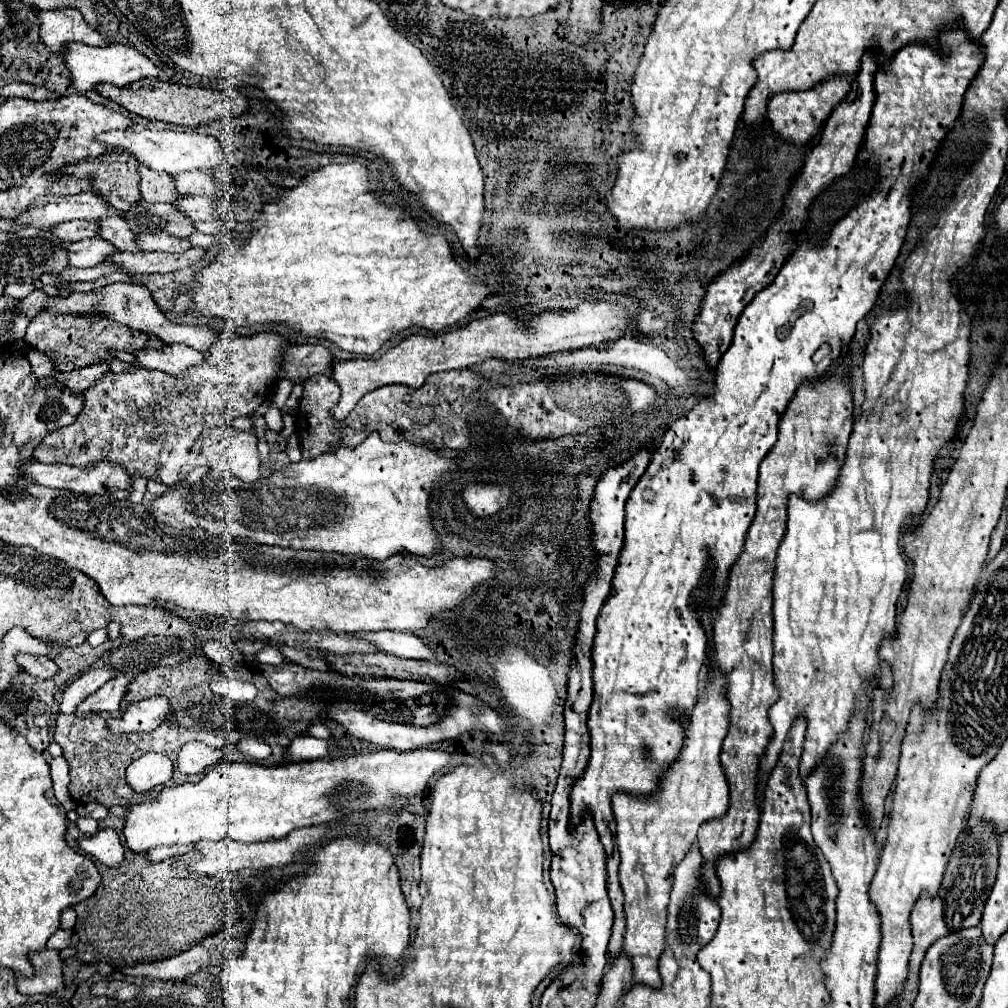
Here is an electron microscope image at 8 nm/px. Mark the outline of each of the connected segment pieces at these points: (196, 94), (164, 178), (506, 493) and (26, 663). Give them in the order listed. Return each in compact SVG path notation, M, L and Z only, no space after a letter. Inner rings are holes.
M142 78L130 84L128 88L118 88L114 84L100 84L96 86L96 90L104 98L118 102L128 112L134 112L142 118L164 120L164 122L172 122L178 126L190 126L190 128L202 126L212 120L222 120L228 116L240 116L250 108L248 98L244 98L236 88L226 88L226 90L190 88L190 86L180 86L180 84L168 84L162 80L154 80L154 78Z
M142 166L140 178L142 178L140 194L146 202L176 202L176 200L180 200L180 192L176 192L176 184L172 184L172 176Z
M482 484L482 486L468 486L464 488L462 496L466 506L476 514L476 516L488 516L496 514L496 510L508 506L512 490L508 486L496 486L496 484Z
M18 654L18 664L32 676L36 678L50 678L50 676L56 676L56 670L58 666L48 660L48 658L34 658L34 656L28 656L28 654Z

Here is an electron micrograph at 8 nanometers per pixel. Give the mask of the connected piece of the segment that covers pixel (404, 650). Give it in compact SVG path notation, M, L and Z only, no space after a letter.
M362 632L354 634L356 638L364 638L372 644L376 644L382 652L394 654L400 658L412 658L412 660L432 660L436 658L436 652L424 644L422 638L406 632Z

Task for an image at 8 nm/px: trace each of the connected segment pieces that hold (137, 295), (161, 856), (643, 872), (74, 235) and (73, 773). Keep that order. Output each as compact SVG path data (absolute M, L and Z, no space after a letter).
M114 282L114 284L108 284L104 286L102 290L96 290L96 292L88 292L88 294L74 294L74 296L68 296L68 298L50 298L46 296L42 290L34 290L32 294L28 294L24 300L22 300L22 310L26 310L30 316L36 316L42 308L50 308L54 312L60 312L60 314L106 314L108 318L120 322L120 324L126 324L134 330L140 330L140 332L148 332L148 334L154 334L158 338L162 338L166 344L172 344L172 342L180 342L180 344L186 344L186 346L192 346L200 352L208 352L208 348L212 348L212 342L218 340L218 332L210 326L190 326L190 324L172 324L164 314L162 310L158 308L158 304L152 300L152 294L148 292L148 288L144 286L134 286L134 284L124 284L124 282Z
M158 846L158 848L152 848L148 854L148 858L152 862L160 862L160 860L168 860L168 858L174 858L174 856L182 856L186 852L192 852L194 846L176 846L176 848L168 848L168 846Z
M718 672L706 676L704 688L688 722L682 754L664 774L656 796L612 796L612 810L618 828L616 844L622 860L620 884L624 890L626 912L624 954L632 962L634 982L650 988L660 988L662 984L658 958L666 944L666 906L672 890L672 870L696 842L700 826L712 818L724 816L728 810L728 784L720 766L722 740L728 730L728 700L724 686L726 682Z
M70 220L70 222L62 222L56 228L52 228L52 232L64 240L64 242L76 242L76 240L84 240L84 238L94 238L96 236L96 222L90 220Z
M58 714L54 740L62 746L64 758L70 766L70 794L74 802L88 804L98 802L106 808L138 804L145 800L146 795L136 794L126 784L126 768L130 762L130 752L122 752L122 736L114 736L106 724L106 714L90 714L86 718L76 718Z

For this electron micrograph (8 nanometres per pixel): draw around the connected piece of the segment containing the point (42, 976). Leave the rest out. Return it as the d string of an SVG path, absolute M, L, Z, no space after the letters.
M42 950L30 954L30 962L36 968L34 978L24 978L18 976L18 990L22 994L52 994L58 990L64 990L64 960L60 958L58 950Z

